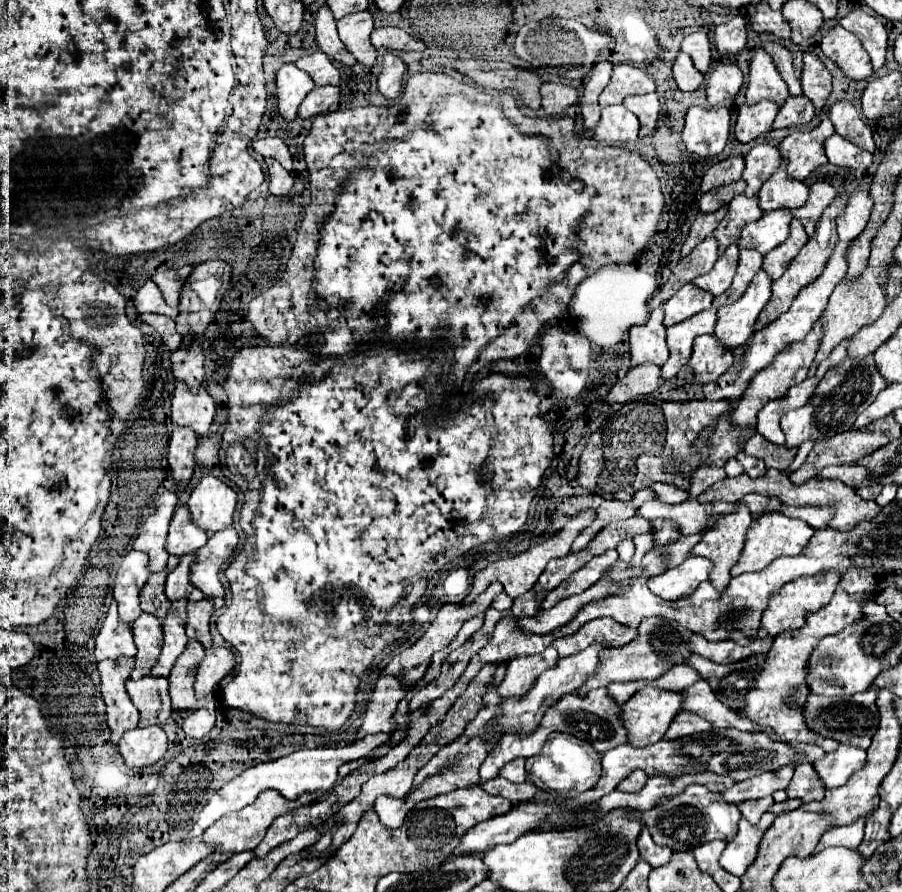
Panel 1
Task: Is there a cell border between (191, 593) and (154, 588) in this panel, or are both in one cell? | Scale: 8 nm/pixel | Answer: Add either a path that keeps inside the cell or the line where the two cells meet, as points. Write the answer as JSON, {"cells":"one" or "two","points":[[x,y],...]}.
{"cells":"two","points":[[171,602],[164,593],[165,584],[168,573],[172,572],[173,568],[177,567],[177,564],[179,563],[179,558]]}

